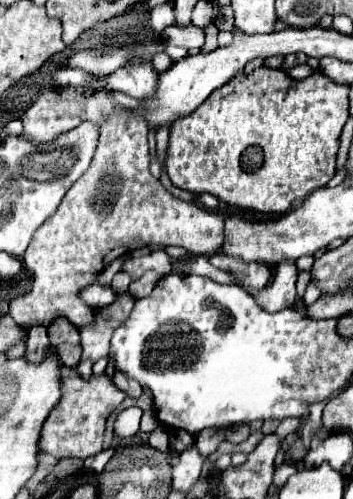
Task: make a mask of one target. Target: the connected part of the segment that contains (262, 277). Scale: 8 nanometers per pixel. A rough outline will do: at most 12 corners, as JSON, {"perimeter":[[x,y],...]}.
{"perimeter":[[214,254],[212,266],[240,284],[262,290],[272,278],[266,262],[244,262]]}

